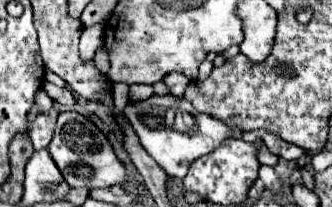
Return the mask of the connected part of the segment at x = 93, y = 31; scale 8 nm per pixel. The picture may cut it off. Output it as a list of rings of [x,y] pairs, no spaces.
[[[102,25],[84,29],[82,37],[80,37],[80,59],[92,61],[98,47],[102,47]]]

